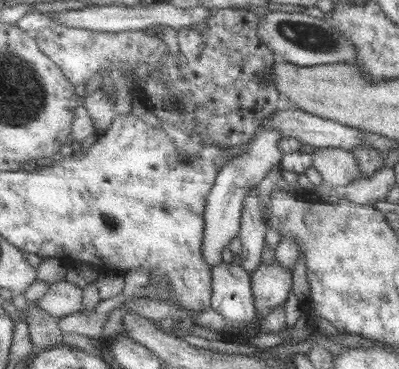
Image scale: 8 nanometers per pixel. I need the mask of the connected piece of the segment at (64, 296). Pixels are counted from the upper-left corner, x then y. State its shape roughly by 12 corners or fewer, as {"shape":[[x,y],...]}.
{"shape":[[65,280],[39,302],[61,318],[83,312],[85,292]]}

